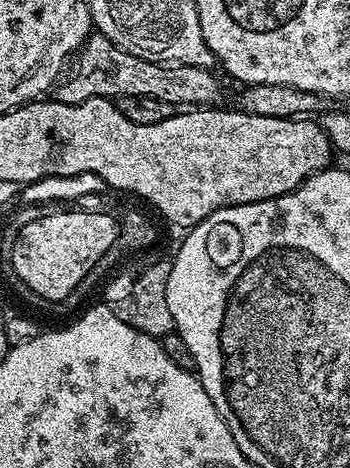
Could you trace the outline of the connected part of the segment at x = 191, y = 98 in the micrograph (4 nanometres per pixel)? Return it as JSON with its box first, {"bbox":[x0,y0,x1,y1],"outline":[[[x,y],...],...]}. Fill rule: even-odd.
{"bbox":[54,33,219,109],"outline":[[[98,33],[89,36],[78,52],[77,63],[78,59],[79,68],[54,88],[54,102],[84,103],[90,99],[113,101],[117,97],[151,97],[174,105],[184,103],[182,106],[187,109],[203,109],[214,104],[211,102],[219,95],[219,83],[208,68],[154,63],[113,45],[113,41]]]}

